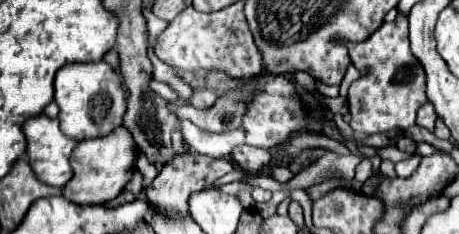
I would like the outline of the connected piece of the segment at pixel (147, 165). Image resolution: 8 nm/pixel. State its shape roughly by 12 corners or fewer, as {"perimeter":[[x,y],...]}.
{"perimeter":[[143,156],[137,158],[137,170],[145,186],[157,178],[159,170]]}

